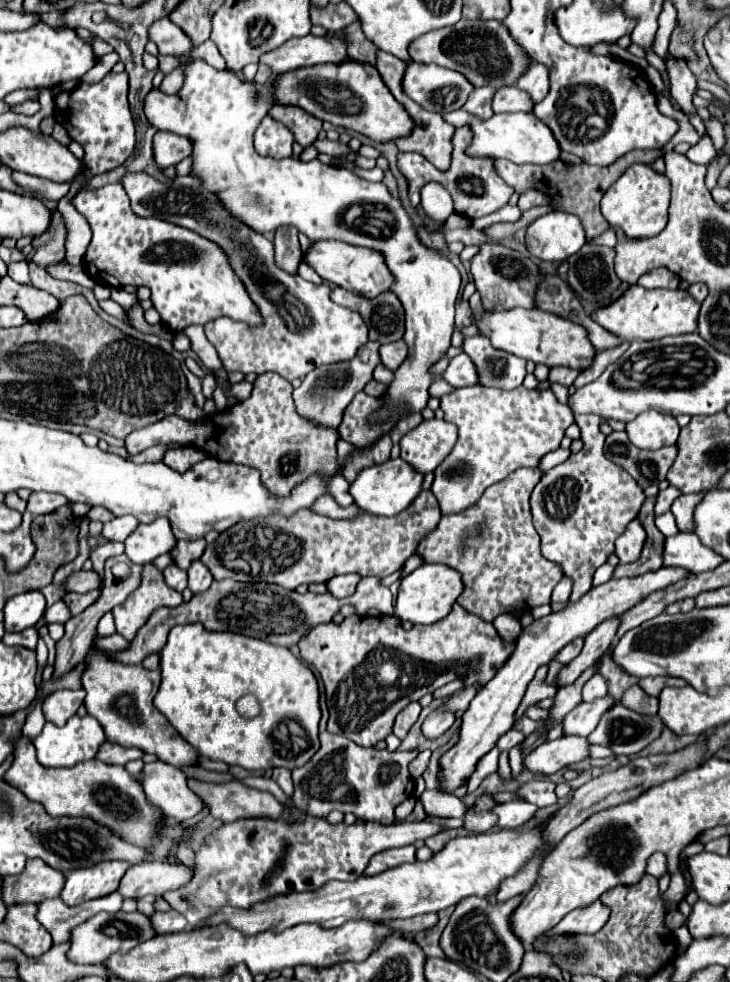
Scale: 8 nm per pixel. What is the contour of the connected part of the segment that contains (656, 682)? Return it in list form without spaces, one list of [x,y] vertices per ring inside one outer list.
[[[657,676],[657,678],[641,678],[639,686],[649,694],[657,696],[665,686],[687,686],[685,680],[681,678],[669,678],[669,676]]]

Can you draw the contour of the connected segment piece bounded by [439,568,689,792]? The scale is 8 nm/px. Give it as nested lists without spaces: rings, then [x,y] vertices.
[[[659,568],[655,572],[647,572],[643,576],[633,576],[633,578],[611,578],[609,582],[601,586],[593,586],[579,602],[569,604],[565,610],[557,614],[549,614],[541,620],[535,620],[527,628],[523,628],[523,638],[519,636],[517,646],[509,662],[493,676],[491,682],[487,682],[477,696],[471,700],[467,712],[463,714],[461,730],[459,730],[459,740],[457,744],[441,758],[441,774],[439,774],[439,788],[445,792],[453,792],[459,788],[475,770],[475,764],[495,746],[499,736],[503,736],[507,730],[513,728],[515,724],[515,710],[519,708],[523,694],[529,686],[529,682],[535,678],[535,672],[539,666],[549,664],[553,656],[571,640],[583,638],[597,626],[597,622],[605,622],[605,618],[613,618],[617,614],[623,614],[631,610],[641,598],[647,598],[649,594],[663,590],[671,584],[675,584],[681,578],[687,578],[689,570],[681,568]]]

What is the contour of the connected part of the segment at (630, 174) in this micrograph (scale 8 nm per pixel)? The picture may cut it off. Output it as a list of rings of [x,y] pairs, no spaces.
[[[635,162],[621,174],[621,178],[605,192],[601,200],[601,212],[611,226],[621,226],[629,238],[649,238],[665,228],[669,210],[669,178],[663,172],[653,170],[653,166],[643,166]]]

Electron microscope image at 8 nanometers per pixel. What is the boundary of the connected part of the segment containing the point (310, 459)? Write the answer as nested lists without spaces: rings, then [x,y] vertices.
[[[265,372],[255,378],[253,392],[247,400],[205,416],[199,422],[189,422],[179,416],[165,416],[155,424],[131,432],[125,438],[125,446],[131,454],[139,454],[159,444],[193,446],[223,462],[255,466],[261,472],[261,480],[273,494],[287,496],[297,482],[305,480],[315,470],[327,474],[337,470],[335,442],[339,440],[339,430],[329,430],[327,426],[309,422],[309,418],[301,418],[293,406],[291,394],[293,386],[289,380],[281,378],[279,374]]]

